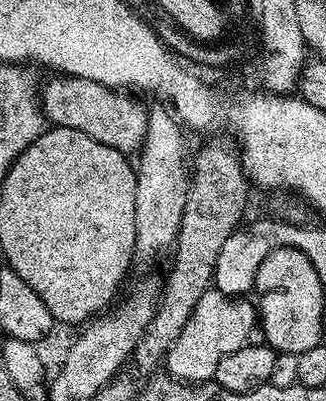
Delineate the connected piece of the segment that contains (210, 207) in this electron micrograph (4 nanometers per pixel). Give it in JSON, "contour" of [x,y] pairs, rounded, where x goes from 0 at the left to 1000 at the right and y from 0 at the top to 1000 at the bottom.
{"contour":[[[684,349],[644,352],[653,357],[617,367],[610,387],[601,394],[595,387],[592,394],[567,529],[555,539],[555,569],[531,616],[537,646],[525,653],[525,676],[512,683],[500,733],[494,723],[485,736],[469,798],[457,818],[445,818],[408,885],[408,913],[439,933],[460,935],[460,923],[509,895],[518,868],[531,868],[531,848],[555,838],[555,818],[567,818],[607,748],[617,748],[635,723],[650,721],[666,638],[678,638],[690,599],[702,599],[702,589],[715,589],[715,579],[748,551],[764,456],[745,429],[745,406],[712,367],[706,374],[690,357],[672,352]]]}

